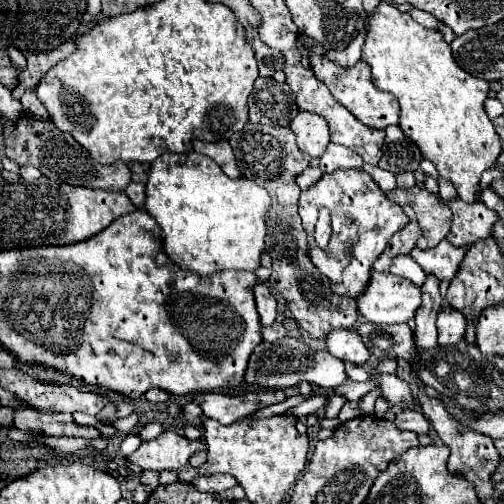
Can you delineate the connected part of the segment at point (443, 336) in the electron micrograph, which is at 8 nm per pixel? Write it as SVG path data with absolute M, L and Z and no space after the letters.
M446 302L442 304L442 310L438 312L436 326L438 326L440 346L456 346L458 342L464 340L464 332L466 332L464 314L460 314L458 310L452 310Z

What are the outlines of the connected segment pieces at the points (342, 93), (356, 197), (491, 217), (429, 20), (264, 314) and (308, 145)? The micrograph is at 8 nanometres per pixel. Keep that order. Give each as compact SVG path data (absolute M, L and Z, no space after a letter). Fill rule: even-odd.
M300 34L298 40L308 48L308 60L310 60L310 66L312 66L316 78L320 78L330 88L332 96L344 108L348 108L362 124L366 124L370 128L376 128L376 130L384 130L384 128L388 128L392 124L398 124L398 102L396 102L396 98L390 92L382 92L372 84L370 66L364 60L358 60L354 66L344 66L342 68L336 62L326 58L326 50L324 50L324 46L320 42L312 40L306 34Z
M336 170L334 174L324 174L316 186L302 192L298 206L302 226L308 232L310 260L326 274L332 292L344 298L360 298L364 294L374 260L384 252L388 240L410 222L404 210L392 202L364 170ZM320 206L326 206L332 214L332 238L324 250L318 248L316 242L310 242L310 238L314 238Z
M460 198L446 204L454 212L450 234L446 238L448 242L452 242L452 246L470 248L478 240L492 238L492 226L500 220L494 210L488 210L482 202L466 204Z
M412 10L412 18L414 18L420 26L424 26L424 28L436 28L436 26L438 26L438 20L434 20L430 14L420 12L420 10Z
M260 282L254 286L254 296L256 296L256 306L262 326L272 326L276 320L276 298L272 296L270 288Z
M302 110L302 114L298 114L292 120L290 128L296 134L298 148L314 158L320 158L324 154L326 146L330 144L328 124L324 122L324 118L316 116L316 114L308 114Z

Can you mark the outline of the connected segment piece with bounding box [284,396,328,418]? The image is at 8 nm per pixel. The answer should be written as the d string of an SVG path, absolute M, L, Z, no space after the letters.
M310 396L310 398L306 398L306 400L302 400L296 408L290 408L288 412L284 412L286 416L296 416L296 418L304 418L304 416L308 416L308 414L314 414L314 412L318 412L322 406L326 406L326 398L324 396Z

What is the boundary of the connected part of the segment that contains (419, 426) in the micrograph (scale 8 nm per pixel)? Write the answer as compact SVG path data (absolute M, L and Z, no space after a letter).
M414 410L398 412L396 418L394 418L394 424L400 430L410 430L410 432L416 432L416 434L428 434L428 430L430 430L430 424L424 418L424 414L414 412Z

